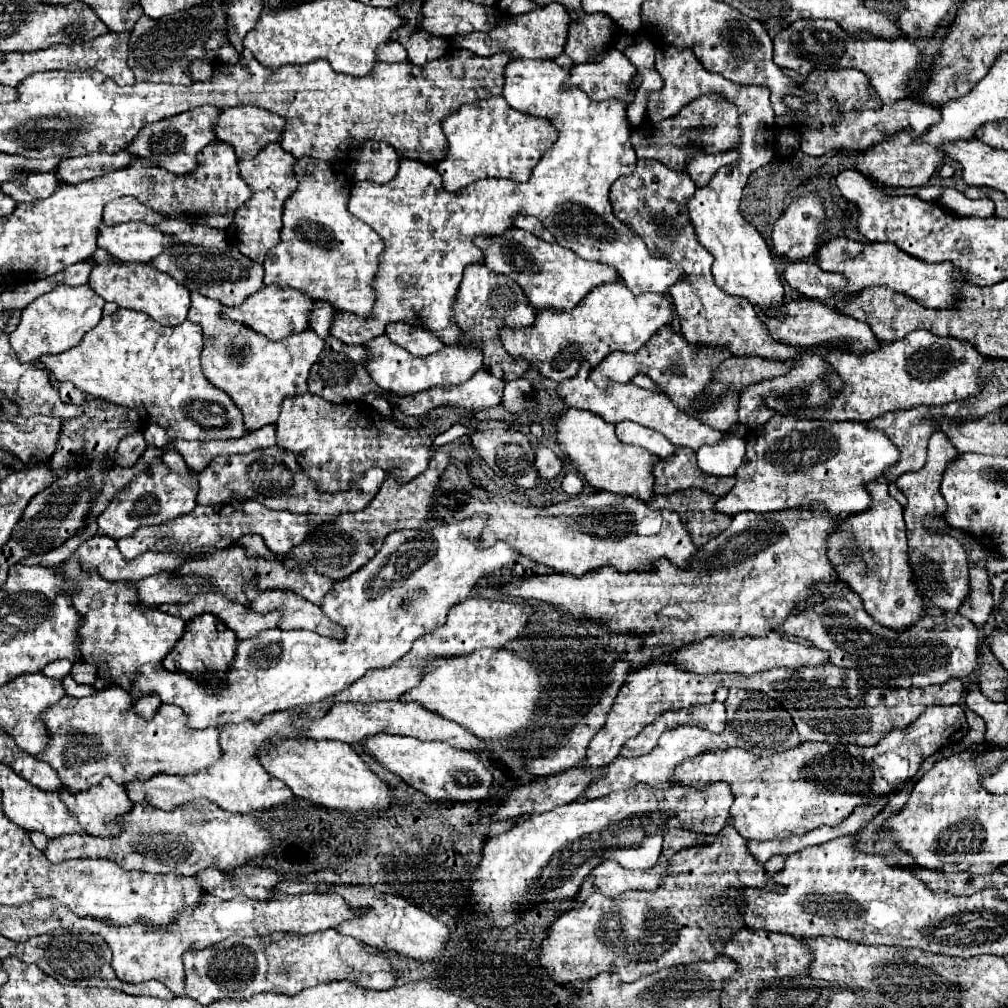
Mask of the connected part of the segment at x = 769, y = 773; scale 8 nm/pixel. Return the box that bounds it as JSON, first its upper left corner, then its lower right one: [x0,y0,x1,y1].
[671,705,969,841]

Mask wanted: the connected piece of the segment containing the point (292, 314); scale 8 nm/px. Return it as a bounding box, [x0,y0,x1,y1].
[221,287,313,341]

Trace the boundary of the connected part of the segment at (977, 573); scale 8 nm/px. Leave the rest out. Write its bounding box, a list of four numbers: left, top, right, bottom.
[957,563,993,625]

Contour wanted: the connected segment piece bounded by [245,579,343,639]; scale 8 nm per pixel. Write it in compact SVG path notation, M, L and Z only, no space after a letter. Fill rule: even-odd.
M253 579L245 585L245 595L247 595L249 607L257 613L265 615L269 611L279 611L281 613L279 629L285 629L285 631L307 629L325 637L343 639L343 631L341 627L337 627L337 623L333 623L331 619L325 619L323 611L319 611L317 605L297 597L293 591L283 591L283 589L259 591Z

